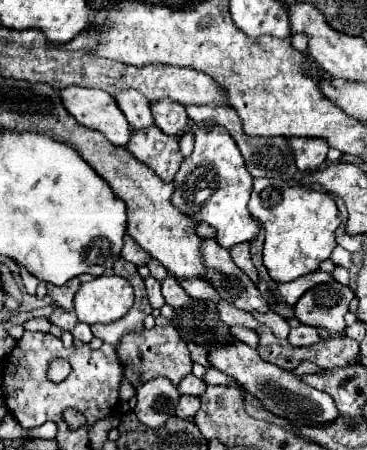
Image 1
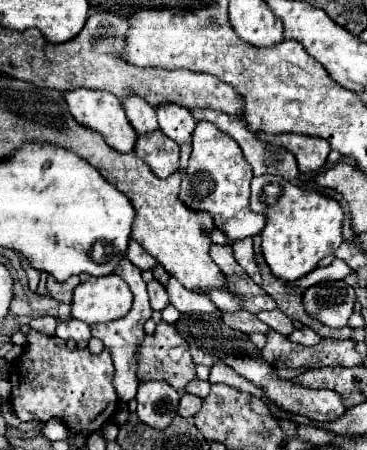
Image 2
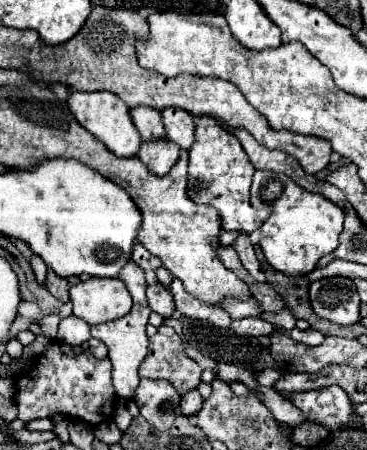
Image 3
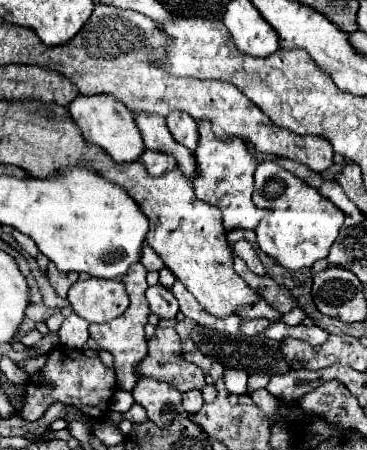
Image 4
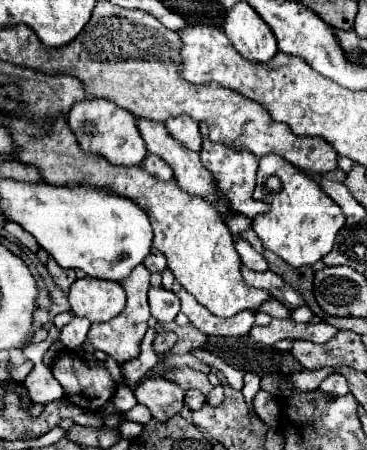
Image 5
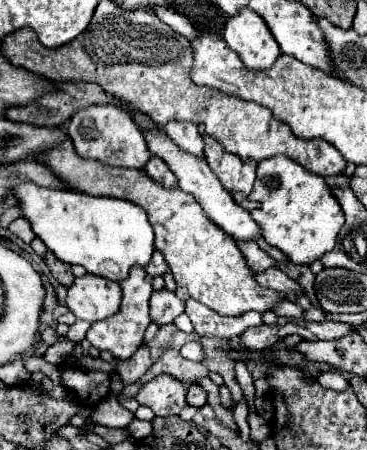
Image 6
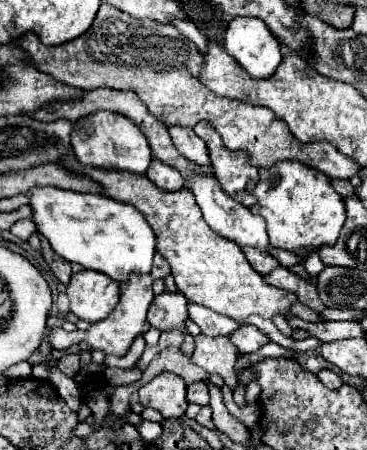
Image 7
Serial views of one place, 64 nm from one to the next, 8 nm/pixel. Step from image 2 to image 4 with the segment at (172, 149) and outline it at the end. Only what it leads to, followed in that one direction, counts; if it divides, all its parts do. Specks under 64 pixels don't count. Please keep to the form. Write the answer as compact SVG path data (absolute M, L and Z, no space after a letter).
M146 150L144 152L142 164L146 166L146 170L152 176L164 176L164 174L172 172L174 166L176 166L176 164L172 164L172 158L170 156L164 156L162 152L152 152L152 150Z

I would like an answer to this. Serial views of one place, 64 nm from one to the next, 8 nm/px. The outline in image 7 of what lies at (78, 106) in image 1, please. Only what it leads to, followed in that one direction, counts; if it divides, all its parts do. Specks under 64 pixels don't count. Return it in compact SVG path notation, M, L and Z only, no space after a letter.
M96 112L94 116L86 116L74 124L72 130L72 148L76 160L84 166L100 168L100 170L126 170L132 174L146 174L154 156L150 144L142 130L128 118L114 112Z

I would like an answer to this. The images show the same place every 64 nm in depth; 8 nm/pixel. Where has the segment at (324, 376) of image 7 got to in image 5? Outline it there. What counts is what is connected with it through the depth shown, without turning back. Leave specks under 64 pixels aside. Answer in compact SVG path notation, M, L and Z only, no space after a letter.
M330 374L328 378L324 378L320 384L320 390L326 394L332 394L332 396L342 396L342 394L350 392L348 382L342 374Z

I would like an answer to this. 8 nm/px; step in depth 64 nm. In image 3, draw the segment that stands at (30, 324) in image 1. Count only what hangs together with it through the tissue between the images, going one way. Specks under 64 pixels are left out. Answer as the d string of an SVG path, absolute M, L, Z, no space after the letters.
M46 314L44 318L40 318L40 328L42 328L42 334L48 336L48 338L56 338L56 332L58 332L58 324L60 324L60 316L58 314Z

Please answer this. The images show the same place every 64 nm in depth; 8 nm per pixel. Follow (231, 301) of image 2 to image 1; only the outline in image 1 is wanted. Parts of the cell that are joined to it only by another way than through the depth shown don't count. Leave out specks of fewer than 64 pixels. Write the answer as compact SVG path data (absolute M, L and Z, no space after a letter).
M184 280L184 282L180 282L180 284L186 288L186 292L190 292L192 298L210 300L210 302L214 302L214 304L218 304L218 302L222 300L220 294L218 294L218 290L212 288L206 280Z

